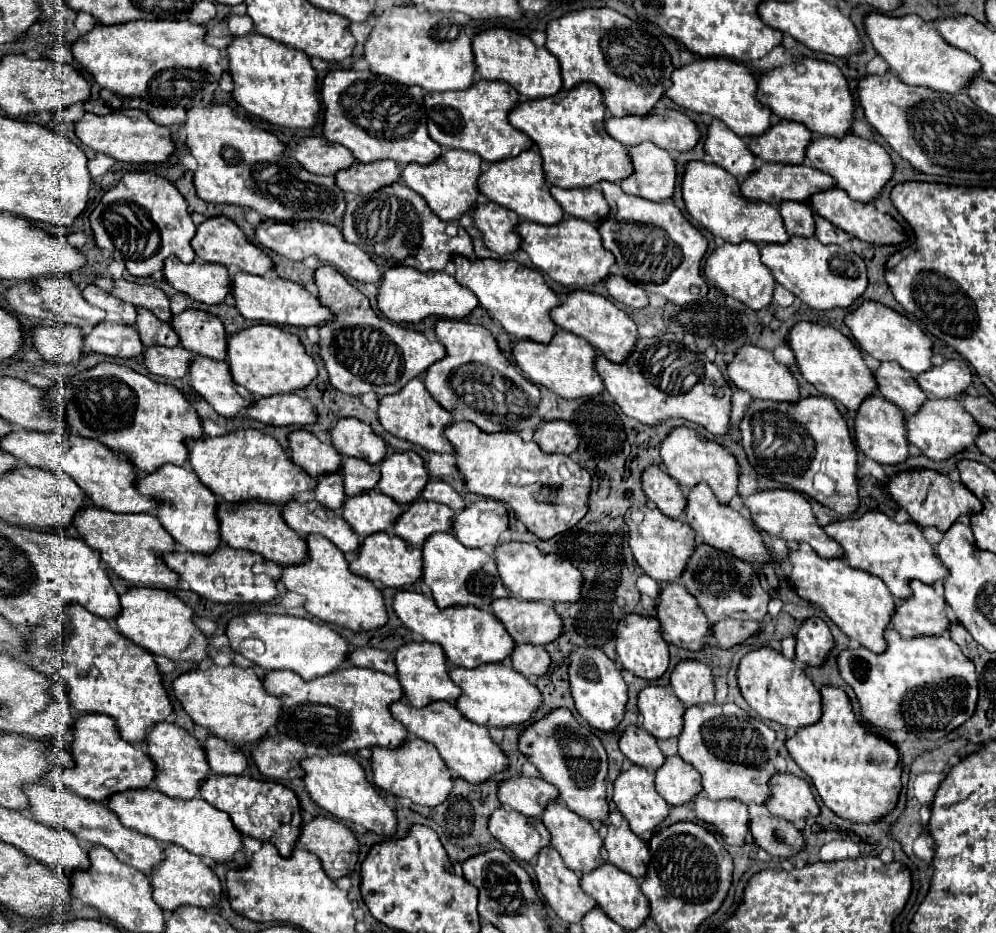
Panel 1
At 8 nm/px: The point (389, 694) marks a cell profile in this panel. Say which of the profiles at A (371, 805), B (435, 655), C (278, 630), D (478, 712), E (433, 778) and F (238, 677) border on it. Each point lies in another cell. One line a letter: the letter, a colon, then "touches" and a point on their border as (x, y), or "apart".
A: touches (342, 752)
B: touches (401, 686)
C: touches (304, 678)
D: apart
E: touches (390, 748)
F: touches (277, 698)

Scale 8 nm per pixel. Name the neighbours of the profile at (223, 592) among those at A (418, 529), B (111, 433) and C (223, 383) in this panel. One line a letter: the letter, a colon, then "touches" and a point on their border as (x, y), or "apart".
A: apart
B: apart
C: apart

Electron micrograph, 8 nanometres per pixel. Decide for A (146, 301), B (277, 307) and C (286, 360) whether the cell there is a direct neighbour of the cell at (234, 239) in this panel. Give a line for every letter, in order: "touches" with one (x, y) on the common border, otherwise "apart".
A: apart
B: touches (251, 273)
C: apart

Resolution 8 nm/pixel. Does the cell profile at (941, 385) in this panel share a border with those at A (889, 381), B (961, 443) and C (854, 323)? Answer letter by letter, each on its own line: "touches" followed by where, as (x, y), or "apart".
A: touches (921, 387)
B: touches (944, 399)
C: touches (924, 372)

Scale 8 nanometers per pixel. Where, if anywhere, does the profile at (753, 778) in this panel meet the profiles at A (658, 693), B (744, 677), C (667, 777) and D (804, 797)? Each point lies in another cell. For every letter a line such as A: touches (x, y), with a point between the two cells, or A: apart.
A: touches (683, 722)
B: touches (762, 719)
C: touches (693, 768)
D: touches (770, 787)

